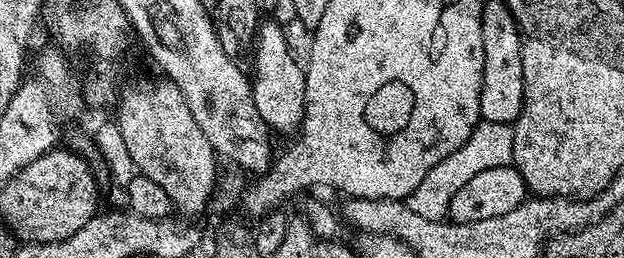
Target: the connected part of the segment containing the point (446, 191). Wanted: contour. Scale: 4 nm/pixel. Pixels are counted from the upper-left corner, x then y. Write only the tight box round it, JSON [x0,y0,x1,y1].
[406,120,514,220]

